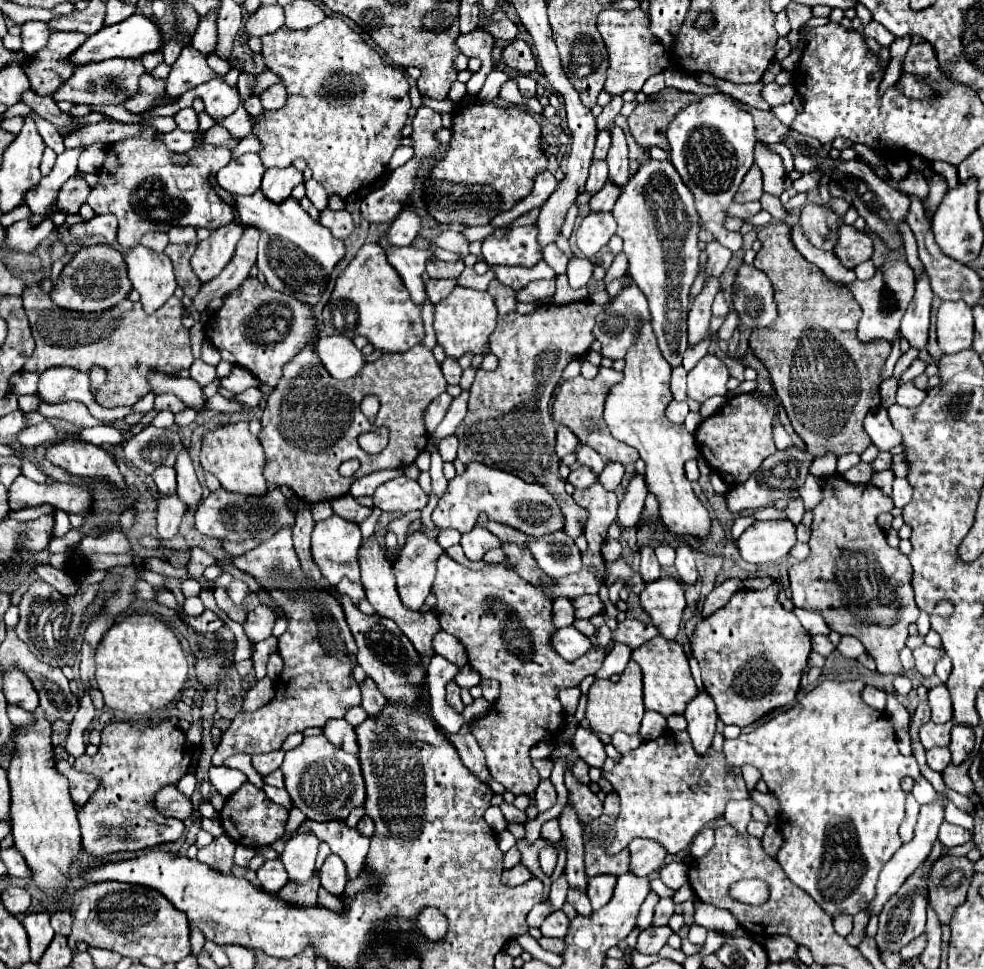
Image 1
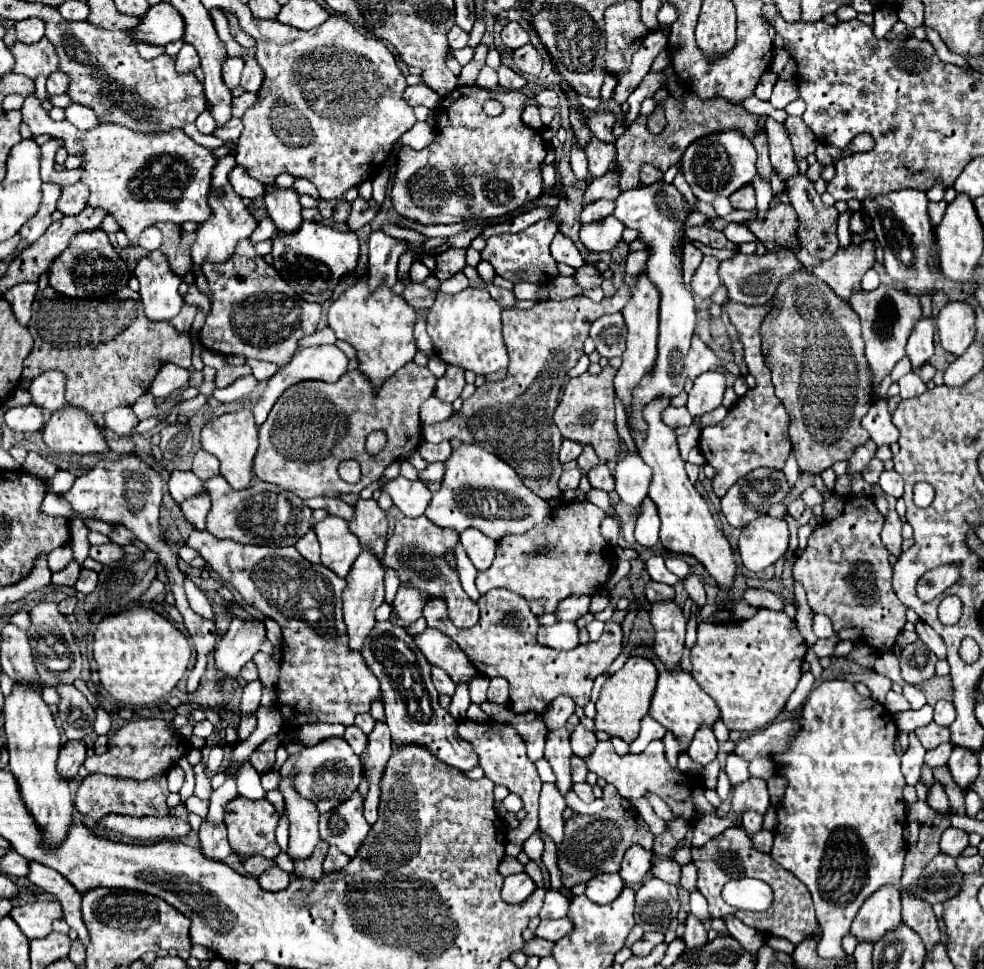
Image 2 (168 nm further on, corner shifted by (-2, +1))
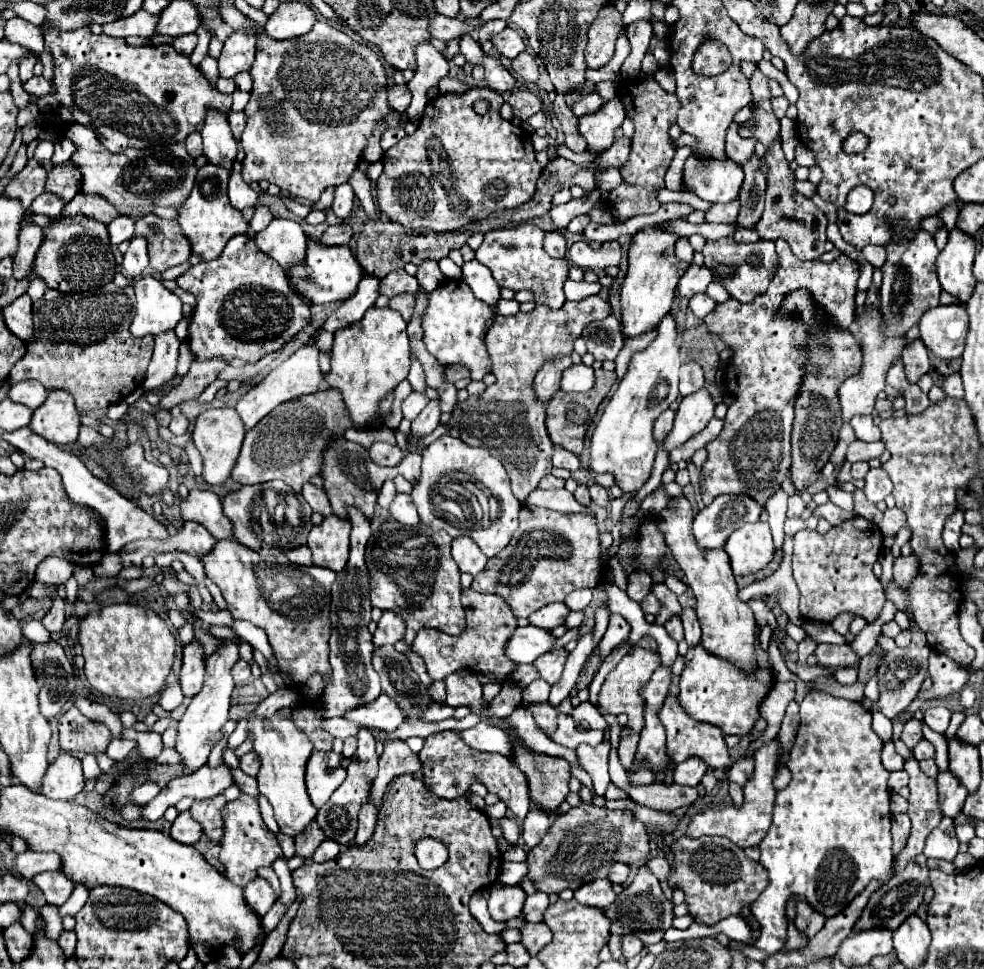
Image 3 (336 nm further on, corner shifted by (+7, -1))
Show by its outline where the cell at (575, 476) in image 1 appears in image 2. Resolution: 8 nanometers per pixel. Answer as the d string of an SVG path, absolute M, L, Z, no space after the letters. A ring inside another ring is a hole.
M579 468L575 470L565 470L559 478L559 488L561 492L567 492L567 490L575 490L579 486L579 478L581 478L581 472Z

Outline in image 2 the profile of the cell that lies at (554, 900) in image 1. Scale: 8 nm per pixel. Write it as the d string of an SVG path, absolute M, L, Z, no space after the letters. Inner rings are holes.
M543 784L541 798L539 798L539 830L551 836L557 846L563 842L563 810L565 800L555 784Z

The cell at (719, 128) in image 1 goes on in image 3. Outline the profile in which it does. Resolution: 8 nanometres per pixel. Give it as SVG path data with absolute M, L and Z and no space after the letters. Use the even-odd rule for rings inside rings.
M692 152L684 164L684 184L708 202L732 202L744 182L742 166L730 158L704 158Z

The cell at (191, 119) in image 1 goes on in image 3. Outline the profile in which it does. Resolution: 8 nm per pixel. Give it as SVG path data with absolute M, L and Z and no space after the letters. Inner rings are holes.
M192 132L192 136L186 138L186 150L192 154L192 158L198 158L202 154L202 136L200 132Z

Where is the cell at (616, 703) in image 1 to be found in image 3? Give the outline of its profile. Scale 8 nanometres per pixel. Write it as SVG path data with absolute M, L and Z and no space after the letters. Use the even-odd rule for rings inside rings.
M632 648L622 660L620 664L606 676L602 690L598 692L598 712L608 712L608 714L626 714L628 716L628 724L626 728L630 732L640 732L644 726L644 698L640 694L640 690L646 686L648 678L652 678L656 666L660 664L660 656L658 652L650 652L644 648Z

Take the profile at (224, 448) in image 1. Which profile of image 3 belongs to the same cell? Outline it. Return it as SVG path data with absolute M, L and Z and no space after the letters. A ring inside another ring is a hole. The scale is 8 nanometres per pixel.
M214 408L214 410L206 410L196 418L194 424L194 444L202 454L204 460L204 480L208 484L224 484L230 478L230 472L236 464L236 458L240 454L242 448L242 440L244 440L246 428L240 422L240 416L234 408Z

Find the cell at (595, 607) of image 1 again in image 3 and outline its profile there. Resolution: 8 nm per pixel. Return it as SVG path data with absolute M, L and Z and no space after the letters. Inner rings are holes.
M554 602L554 604L548 604L548 606L540 608L536 614L532 614L532 616L528 618L528 622L534 624L534 626L552 630L552 628L564 624L568 612L570 612L570 608L568 608L564 602Z

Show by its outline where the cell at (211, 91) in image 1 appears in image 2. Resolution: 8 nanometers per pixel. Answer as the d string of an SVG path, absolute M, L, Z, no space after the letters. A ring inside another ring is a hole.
M227 56L223 62L223 80L227 84L227 88L235 88L239 86L239 78L241 78L241 70L245 66L245 60L241 56Z

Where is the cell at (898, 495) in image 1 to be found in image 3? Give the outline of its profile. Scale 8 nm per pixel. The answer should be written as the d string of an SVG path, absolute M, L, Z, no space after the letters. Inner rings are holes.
M871 468L866 474L866 488L864 494L870 502L878 504L882 502L888 494L892 492L892 482L888 478L888 474L884 474L882 468Z

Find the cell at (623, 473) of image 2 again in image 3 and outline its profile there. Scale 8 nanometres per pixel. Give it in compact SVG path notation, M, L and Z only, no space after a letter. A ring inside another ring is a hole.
M666 314L658 324L656 338L650 342L650 346L632 356L626 376L610 398L592 434L590 468L596 472L610 472L622 494L636 494L650 478L656 456L652 422L678 398L678 368L678 324L672 314Z

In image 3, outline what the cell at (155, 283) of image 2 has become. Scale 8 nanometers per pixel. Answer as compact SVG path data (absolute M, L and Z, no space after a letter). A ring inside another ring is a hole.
M142 276L134 282L136 316L130 324L134 336L156 336L170 330L182 318L182 302L154 276Z

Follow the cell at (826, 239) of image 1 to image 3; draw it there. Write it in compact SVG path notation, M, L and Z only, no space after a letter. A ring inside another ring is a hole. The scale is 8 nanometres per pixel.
M776 142L772 150L766 150L766 162L770 164L770 174L768 174L768 190L766 190L766 208L756 224L756 232L762 240L776 240L784 238L794 256L800 260L816 260L824 254L824 244L826 244L826 216L824 212L818 210L818 206L802 196L796 188L796 176L790 170L788 160L782 154L782 146Z

